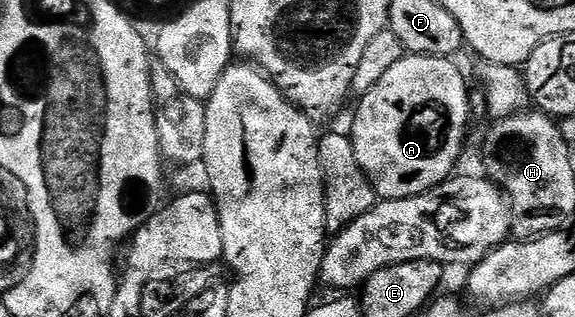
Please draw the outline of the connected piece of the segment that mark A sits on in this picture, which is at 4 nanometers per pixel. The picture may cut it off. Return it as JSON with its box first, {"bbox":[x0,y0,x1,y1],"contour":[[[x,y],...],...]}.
{"bbox":[348,53,471,202],"contour":[[[407,53],[366,94],[361,95],[358,111],[354,114],[354,127],[348,130],[356,148],[356,160],[368,176],[375,195],[391,202],[415,198],[429,190],[435,190],[455,173],[454,165],[462,154],[462,141],[466,138],[466,125],[470,122],[471,87],[466,87],[466,78],[449,58],[433,58],[423,54]]]}

